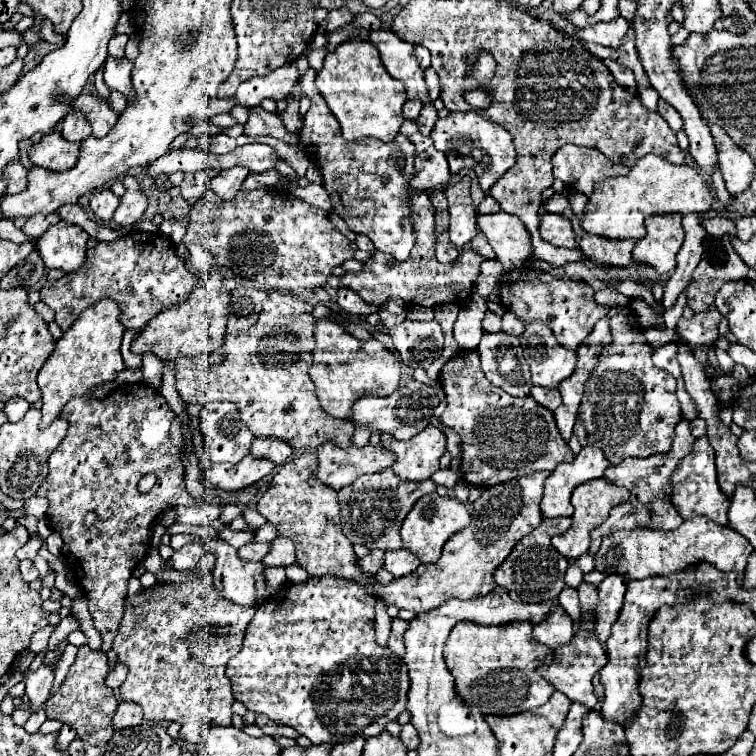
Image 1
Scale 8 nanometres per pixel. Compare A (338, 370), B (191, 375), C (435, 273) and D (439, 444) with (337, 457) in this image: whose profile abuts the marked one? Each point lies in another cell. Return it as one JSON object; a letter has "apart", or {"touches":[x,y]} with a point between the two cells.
{"A":"apart","B":{"touches":[333,443]},"C":"apart","D":{"touches":[391,451]}}

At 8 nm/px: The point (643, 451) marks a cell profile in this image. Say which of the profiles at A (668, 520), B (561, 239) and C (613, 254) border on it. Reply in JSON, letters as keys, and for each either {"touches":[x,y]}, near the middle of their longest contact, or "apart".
{"A":{"touches":[647,456]},"B":"apart","C":"apart"}

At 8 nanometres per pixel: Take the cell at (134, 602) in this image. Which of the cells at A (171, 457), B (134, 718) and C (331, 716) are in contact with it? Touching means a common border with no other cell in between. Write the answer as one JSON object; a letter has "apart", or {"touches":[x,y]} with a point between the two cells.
{"A":{"touches":[120,623]},"B":{"touches":[137,705]},"C":{"touches":[235,654]}}

